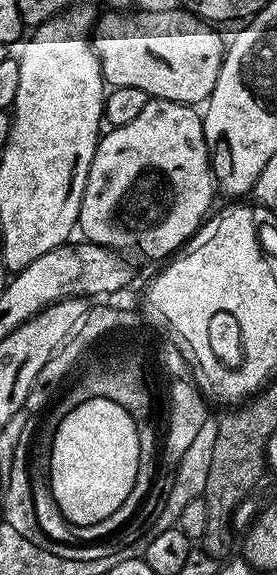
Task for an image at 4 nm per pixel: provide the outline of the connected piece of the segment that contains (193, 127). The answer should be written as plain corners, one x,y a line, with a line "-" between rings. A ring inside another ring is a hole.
148,98
145,109
133,117
133,121
129,121
129,125
121,125
120,127
111,127
110,130
100,138
95,156
93,157
93,165
89,169
89,177
82,185
83,200
81,201
81,213
77,224
78,230
83,230
82,238
89,243
96,243
102,247
107,247
110,251
120,253
131,253
127,251
140,251
147,259
163,259
174,256
180,250
179,246
198,229
203,223
203,218
207,215
207,210
211,207
211,202
217,196
217,184
215,176
209,170
209,156
207,154
207,142
205,141
205,133
203,132
203,120
200,112
194,106
174,103
173,101

